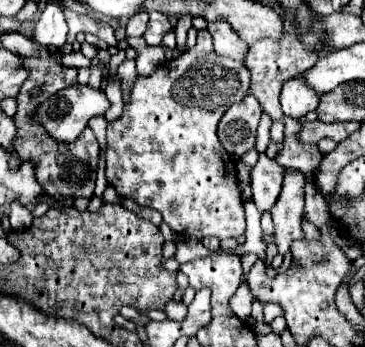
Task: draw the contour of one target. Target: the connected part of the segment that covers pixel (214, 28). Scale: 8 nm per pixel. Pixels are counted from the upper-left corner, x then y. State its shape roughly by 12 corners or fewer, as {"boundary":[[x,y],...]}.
{"boundary":[[211,22],[215,54],[245,62],[249,46],[227,22]]}

